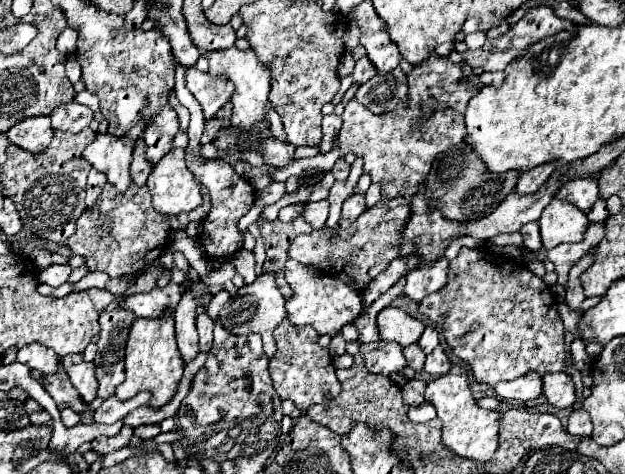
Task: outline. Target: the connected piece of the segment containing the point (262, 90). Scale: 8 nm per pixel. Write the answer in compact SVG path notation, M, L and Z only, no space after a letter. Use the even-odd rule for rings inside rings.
M236 47L224 49L224 51L212 51L206 53L209 63L209 73L212 75L226 75L234 85L236 91L232 95L232 103L234 103L234 113L232 113L232 127L240 129L240 131L252 131L258 123L266 123L268 125L268 117L266 117L266 107L268 107L268 95L270 95L270 71L258 61L258 57L254 55L254 51L240 51Z

